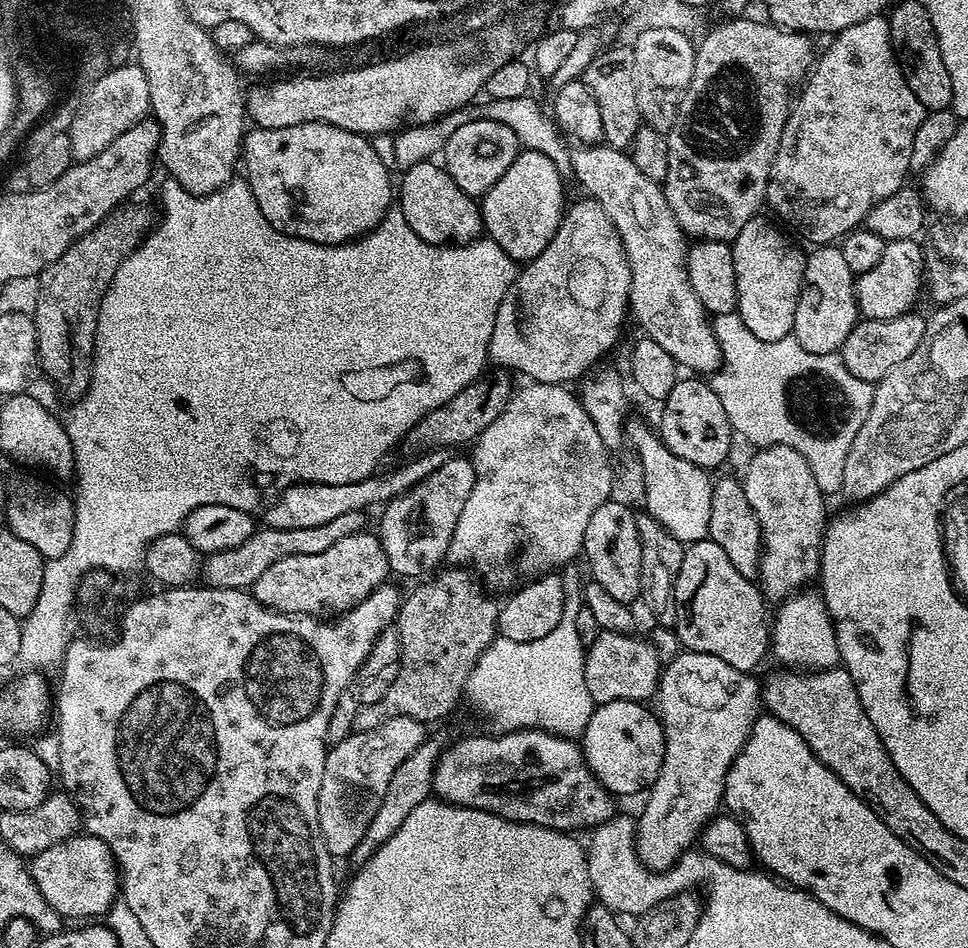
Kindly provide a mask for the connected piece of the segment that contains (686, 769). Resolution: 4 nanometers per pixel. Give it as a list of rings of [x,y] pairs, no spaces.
[[[681,651],[681,656],[676,656],[672,661],[663,665],[660,673],[660,687],[654,697],[655,703],[660,703],[658,707],[658,716],[662,729],[662,751],[664,757],[660,763],[658,770],[658,778],[647,789],[648,801],[644,804],[644,809],[641,810],[640,816],[636,820],[636,855],[640,857],[641,865],[645,869],[653,868],[656,872],[667,873],[672,865],[689,851],[697,843],[700,830],[721,811],[724,803],[724,787],[726,786],[726,778],[730,766],[738,758],[738,754],[743,750],[744,744],[748,740],[748,736],[752,733],[752,727],[757,716],[762,712],[762,684],[755,675],[743,672],[742,670],[734,670],[734,666],[730,666],[726,662],[722,662],[722,658],[714,658],[714,654],[702,654],[701,652]]]

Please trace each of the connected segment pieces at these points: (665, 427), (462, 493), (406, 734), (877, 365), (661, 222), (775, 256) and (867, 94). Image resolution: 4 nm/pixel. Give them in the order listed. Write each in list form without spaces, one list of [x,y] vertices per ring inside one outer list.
[[[704,378],[677,379],[674,390],[662,401],[658,435],[661,442],[680,458],[695,466],[715,470],[732,452],[734,433],[730,418],[722,406],[718,394],[714,394],[711,383]]]
[[[453,455],[445,464],[438,466],[430,478],[383,505],[378,535],[382,550],[386,550],[386,562],[395,575],[397,572],[400,576],[424,578],[441,567],[448,555],[450,538],[454,538],[454,526],[458,526],[458,514],[462,514],[462,506],[466,506],[466,498],[470,498],[475,481],[471,459],[467,455]]]
[[[395,716],[374,726],[374,730],[353,732],[329,747],[322,770],[322,786],[318,786],[318,826],[326,850],[333,858],[351,857],[354,846],[362,842],[366,826],[370,826],[378,806],[382,806],[394,770],[426,739],[424,728],[419,720]]]
[[[913,310],[898,318],[882,318],[881,320],[861,319],[850,330],[850,338],[839,350],[839,356],[844,360],[846,370],[854,374],[854,378],[862,378],[862,382],[879,384],[898,362],[906,362],[921,351],[924,335],[928,329],[928,320],[919,316],[919,311]]]
[[[601,142],[586,144],[571,149],[572,172],[576,180],[585,188],[587,195],[597,200],[606,210],[610,222],[614,222],[614,230],[622,238],[622,246],[626,250],[626,258],[630,262],[630,294],[628,307],[631,315],[641,324],[643,335],[654,338],[658,346],[672,355],[681,369],[689,368],[692,374],[711,374],[720,367],[720,347],[712,329],[710,313],[698,302],[698,294],[694,294],[694,286],[690,286],[688,277],[688,249],[686,237],[678,226],[678,218],[674,218],[674,210],[670,210],[670,202],[666,202],[663,187],[642,174],[632,161],[627,151],[610,148]]]
[[[757,218],[746,222],[738,238],[731,241],[738,290],[736,311],[742,322],[746,322],[750,334],[762,338],[762,342],[778,342],[778,338],[792,335],[806,256],[771,224],[771,219],[768,220]]]
[[[887,15],[871,16],[862,22],[854,22],[854,26],[846,26],[846,30],[835,33],[829,40],[832,41],[829,42],[828,49],[821,56],[819,53],[810,75],[799,89],[800,96],[798,92],[789,111],[788,121],[782,130],[782,138],[778,142],[778,154],[774,154],[774,162],[764,195],[767,207],[769,209],[772,207],[771,215],[781,216],[798,235],[805,236],[810,242],[809,245],[812,246],[828,246],[847,236],[849,232],[861,227],[867,221],[868,212],[874,205],[890,198],[890,194],[905,187],[907,180],[904,179],[910,176],[910,150],[914,146],[914,133],[917,132],[918,126],[922,126],[926,115],[922,102],[918,102],[918,98],[914,98],[914,93],[910,91],[910,86],[906,86],[906,78],[902,74],[900,63],[896,61]]]

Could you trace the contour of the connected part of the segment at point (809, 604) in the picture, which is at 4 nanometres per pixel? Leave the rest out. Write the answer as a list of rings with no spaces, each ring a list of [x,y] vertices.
[[[801,590],[788,597],[779,605],[776,612],[776,620],[770,624],[770,652],[781,660],[781,665],[792,670],[819,670],[821,668],[834,668],[840,664],[840,647],[836,641],[836,631],[832,620],[828,617],[828,611],[824,605],[824,597],[816,590]]]

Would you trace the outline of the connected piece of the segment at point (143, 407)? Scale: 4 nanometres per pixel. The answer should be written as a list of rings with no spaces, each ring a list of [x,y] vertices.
[[[168,178],[165,181],[164,189],[161,190],[160,188],[158,192],[158,200],[160,198],[160,208],[164,211],[164,217],[161,220],[159,217],[158,223],[153,227],[144,243],[139,244],[121,262],[118,266],[118,274],[114,274],[114,278],[102,298],[100,313],[98,314],[98,326],[96,327],[96,351],[92,362],[92,381],[84,395],[73,403],[76,405],[69,410],[68,418],[66,417],[66,427],[70,442],[73,444],[74,462],[76,463],[74,469],[74,481],[76,480],[74,530],[94,530],[92,534],[86,532],[84,538],[98,536],[100,544],[112,544],[106,550],[128,550],[128,548],[148,550],[156,539],[162,538],[163,535],[175,533],[183,525],[184,520],[190,514],[190,510],[194,510],[198,506],[206,506],[207,504],[234,506],[243,512],[255,513],[261,505],[279,496],[292,484],[305,482],[309,484],[357,484],[365,480],[367,476],[373,475],[379,469],[376,467],[379,466],[380,459],[395,444],[397,447],[403,441],[405,434],[423,416],[430,414],[430,410],[450,402],[450,398],[454,398],[454,394],[458,394],[458,390],[462,390],[474,383],[475,380],[480,379],[485,371],[484,364],[489,363],[488,343],[490,336],[494,334],[494,318],[498,314],[498,306],[502,302],[506,290],[510,290],[510,286],[516,281],[518,271],[518,261],[510,258],[510,254],[506,254],[506,250],[502,250],[502,246],[498,246],[498,242],[487,238],[481,238],[472,244],[463,246],[431,244],[418,238],[418,234],[414,234],[414,230],[410,230],[410,222],[406,222],[406,218],[396,206],[389,207],[387,214],[380,219],[380,223],[371,232],[347,244],[319,244],[318,242],[303,240],[297,236],[287,236],[274,230],[274,226],[270,226],[270,222],[266,222],[266,214],[262,214],[262,210],[258,210],[258,202],[254,202],[254,194],[250,190],[247,179],[234,178],[226,186],[222,186],[205,196],[190,194],[177,180]]]

